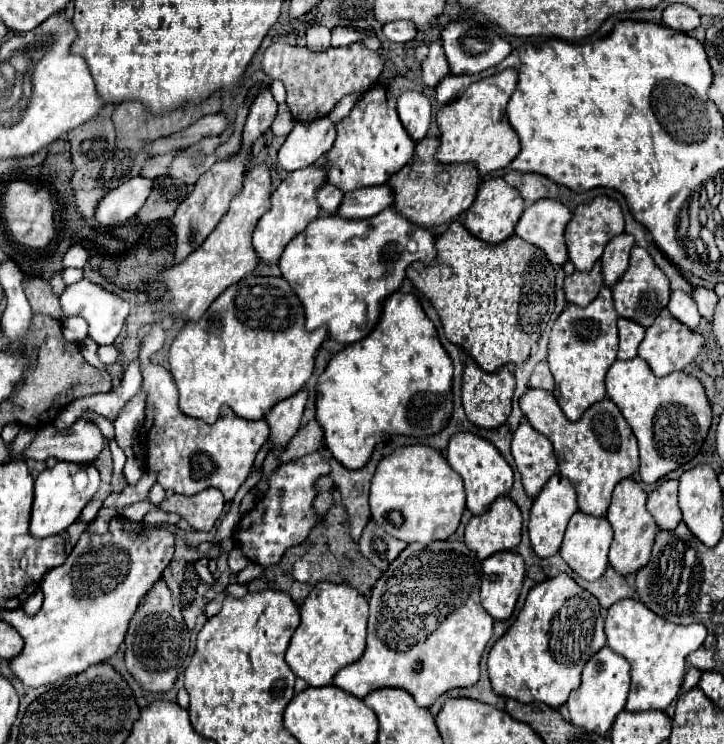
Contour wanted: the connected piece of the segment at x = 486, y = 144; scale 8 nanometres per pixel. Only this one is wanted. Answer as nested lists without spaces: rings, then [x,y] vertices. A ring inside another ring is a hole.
[[[505,69],[497,75],[471,83],[459,99],[439,109],[439,149],[435,159],[445,165],[475,165],[481,177],[507,167],[519,153],[519,139],[515,139],[515,131],[511,131],[511,125],[505,117],[505,107],[515,91],[515,83],[515,71]]]

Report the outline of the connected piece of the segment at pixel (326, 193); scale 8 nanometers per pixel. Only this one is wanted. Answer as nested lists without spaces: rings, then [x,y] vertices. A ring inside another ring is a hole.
[[[325,183],[325,185],[321,185],[321,187],[317,189],[315,199],[317,199],[317,203],[319,203],[319,207],[321,207],[323,211],[327,211],[327,213],[333,215],[333,213],[337,211],[341,199],[343,199],[343,193],[341,193],[337,187]]]

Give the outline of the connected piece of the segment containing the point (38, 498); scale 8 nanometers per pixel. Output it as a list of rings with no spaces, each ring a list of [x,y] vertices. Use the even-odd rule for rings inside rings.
[[[61,461],[51,469],[43,469],[35,479],[35,497],[33,497],[29,533],[37,539],[45,539],[65,531],[79,517],[79,513],[91,501],[91,497],[97,493],[99,485],[101,485],[101,475],[95,467],[83,467],[77,463]],[[79,471],[85,471],[87,479],[75,479]]]

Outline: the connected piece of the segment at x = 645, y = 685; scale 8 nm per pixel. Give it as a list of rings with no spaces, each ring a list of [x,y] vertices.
[[[623,599],[607,609],[605,635],[607,635],[607,647],[611,647],[617,655],[625,657],[631,665],[631,691],[625,709],[665,711],[667,705],[679,693],[679,687],[683,683],[683,675],[687,671],[685,657],[705,641],[707,629],[703,627],[703,623],[691,623],[691,625],[669,623],[663,617],[651,613],[641,601]]]

